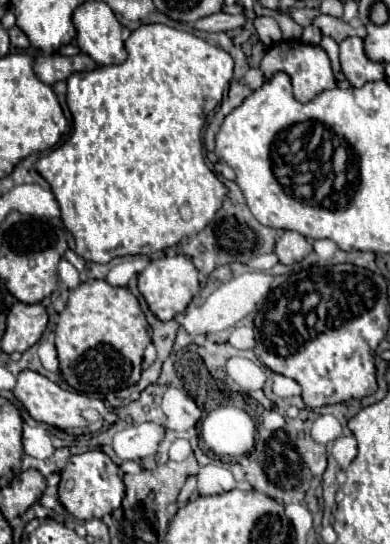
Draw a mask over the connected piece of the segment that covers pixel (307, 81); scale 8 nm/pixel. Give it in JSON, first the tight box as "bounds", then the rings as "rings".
{"bounds":[260,42,336,102],"rings":[[[278,42],[278,44],[270,46],[270,48],[266,50],[264,58],[262,58],[260,70],[262,70],[262,74],[264,74],[264,80],[272,78],[272,76],[278,74],[278,72],[288,74],[290,80],[292,80],[294,98],[296,98],[298,102],[310,102],[310,100],[316,98],[320,92],[324,92],[324,90],[336,86],[336,80],[334,80],[334,74],[332,74],[332,68],[330,68],[330,60],[328,60],[326,52],[324,52],[320,46],[312,46],[312,44],[304,44],[304,42],[296,42],[296,44]]]}

